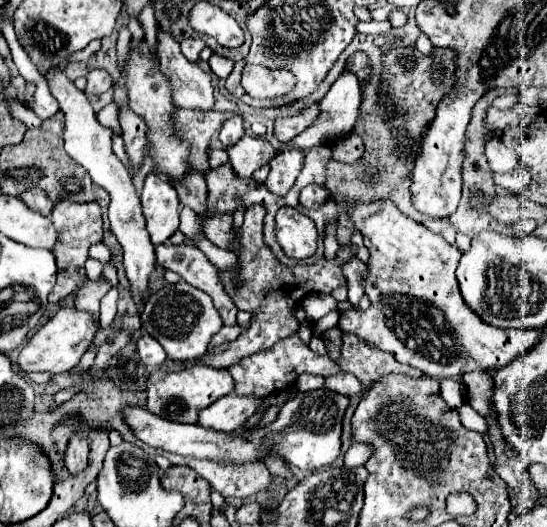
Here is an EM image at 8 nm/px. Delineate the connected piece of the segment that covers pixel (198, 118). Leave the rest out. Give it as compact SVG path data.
M176 107L176 125L180 125L180 137L184 137L184 141L192 145L192 171L200 171L202 175L208 173L210 165L206 149L210 145L210 137L232 115L234 113L200 113Z

